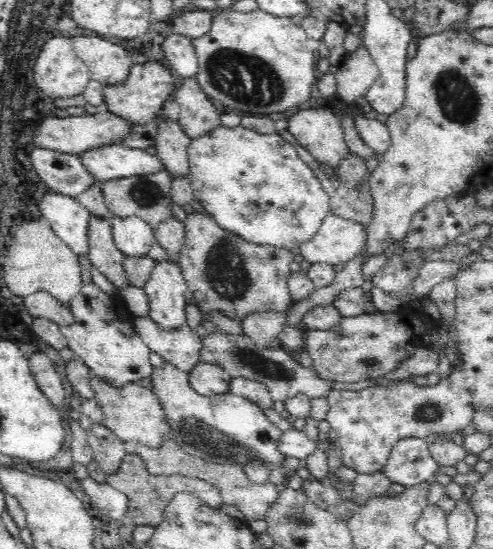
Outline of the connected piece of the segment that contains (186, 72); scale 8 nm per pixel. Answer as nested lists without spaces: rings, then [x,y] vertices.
[[[175,33],[169,34],[165,39],[163,38],[161,48],[174,73],[184,79],[196,77],[198,59],[191,37]]]

